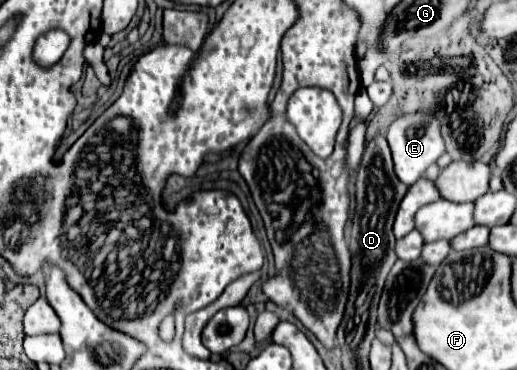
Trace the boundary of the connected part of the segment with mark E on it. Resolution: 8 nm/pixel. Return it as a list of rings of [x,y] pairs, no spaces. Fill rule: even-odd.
[[[414,113],[408,117],[400,117],[398,121],[392,123],[392,129],[388,129],[388,145],[392,149],[392,159],[394,159],[394,171],[396,177],[404,185],[416,183],[424,171],[436,163],[436,159],[444,153],[444,139],[440,135],[440,125],[436,119],[432,119],[430,113]]]

